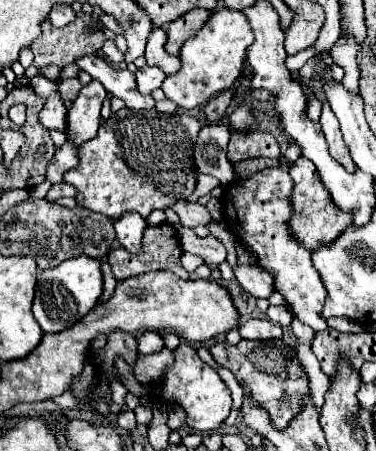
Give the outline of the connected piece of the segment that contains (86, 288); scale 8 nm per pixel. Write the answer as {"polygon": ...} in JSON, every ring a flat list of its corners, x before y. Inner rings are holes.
{"polygon":[[79,256,67,262,61,262,55,268,41,270,37,276,33,314,43,328,43,332,61,332,79,322,87,312,95,308,103,294,103,274,99,268,99,260]]}

